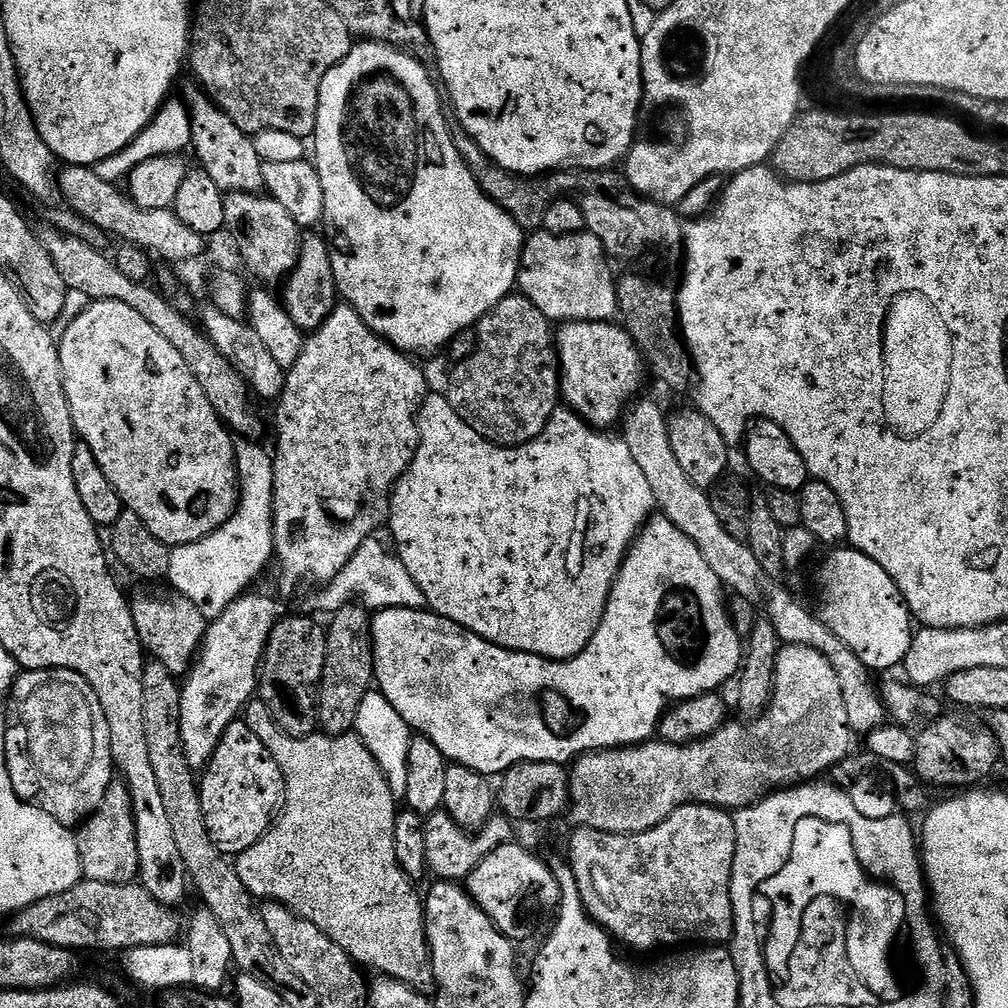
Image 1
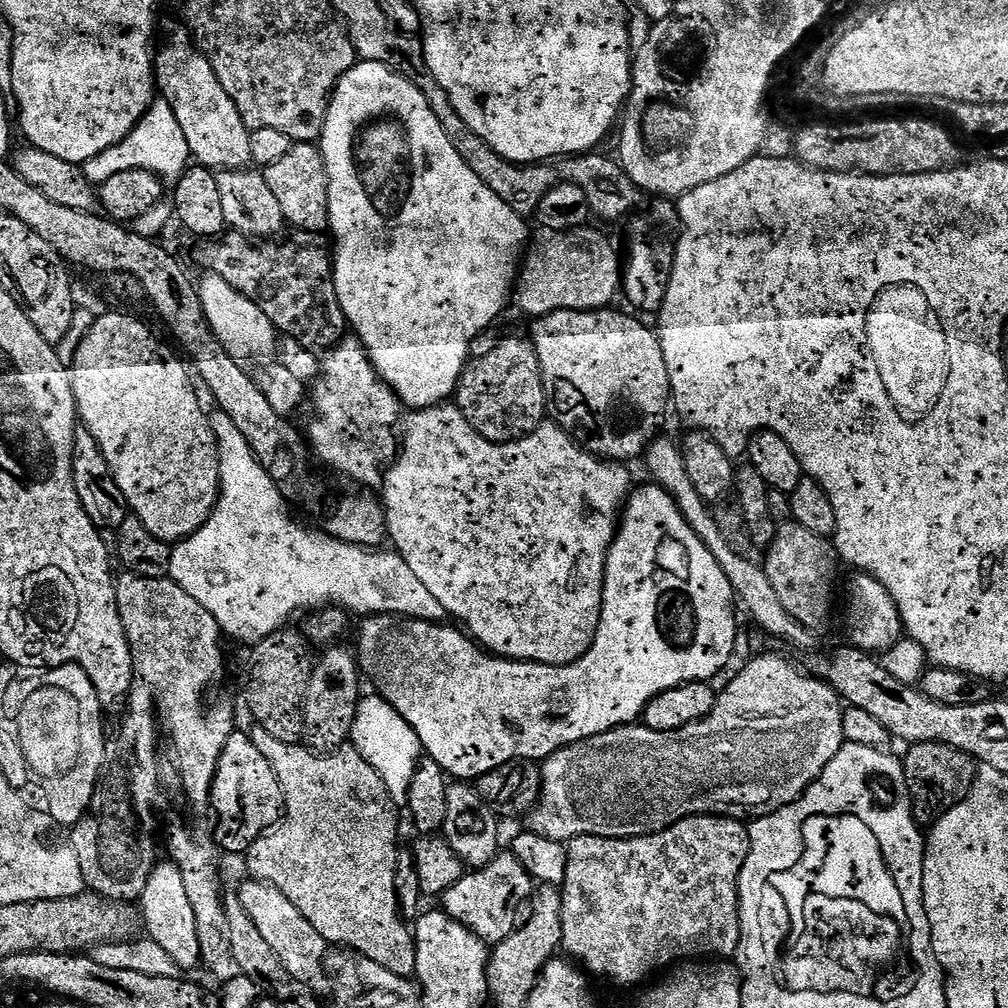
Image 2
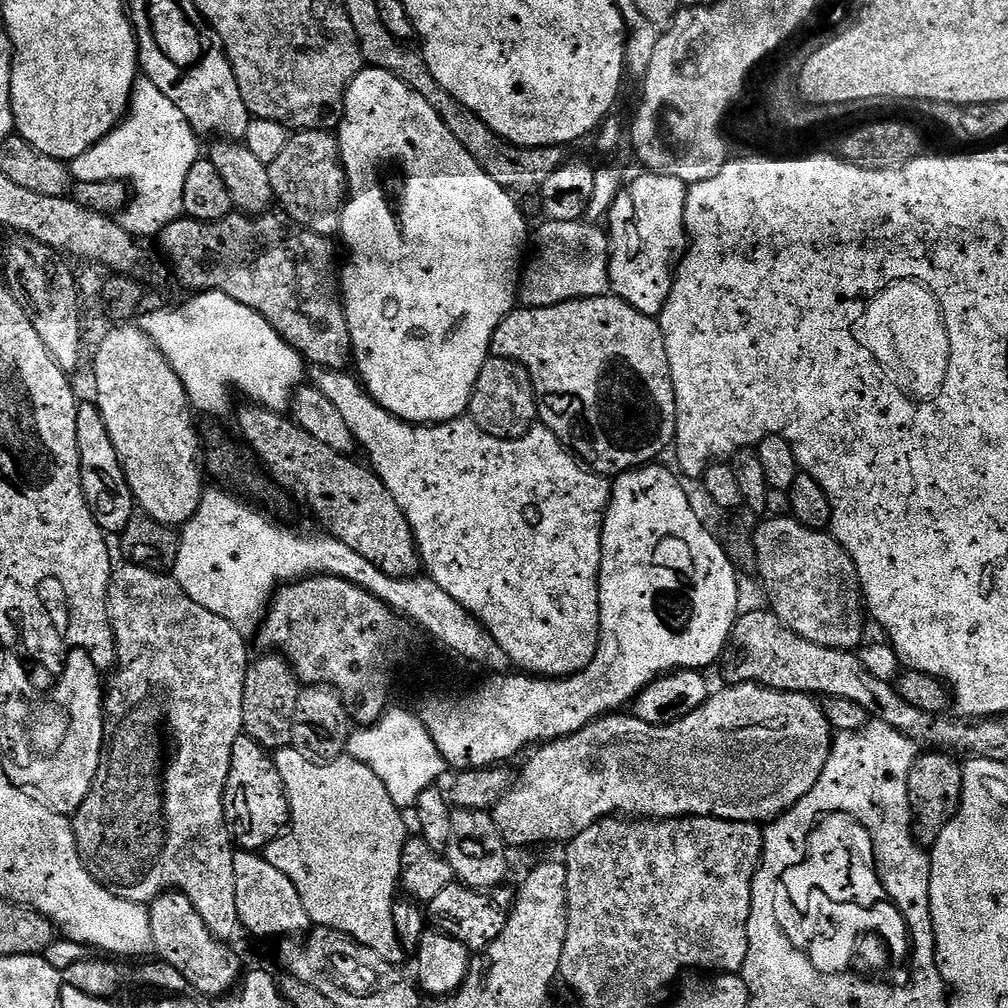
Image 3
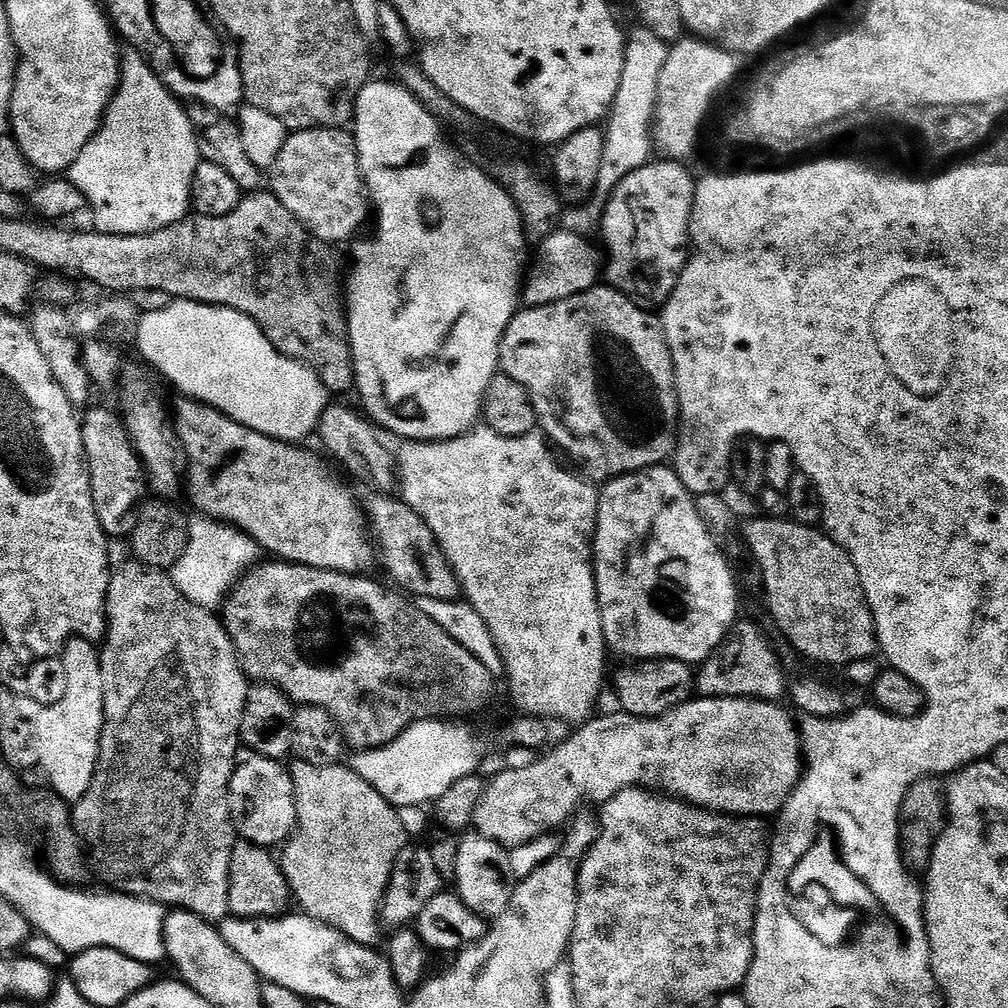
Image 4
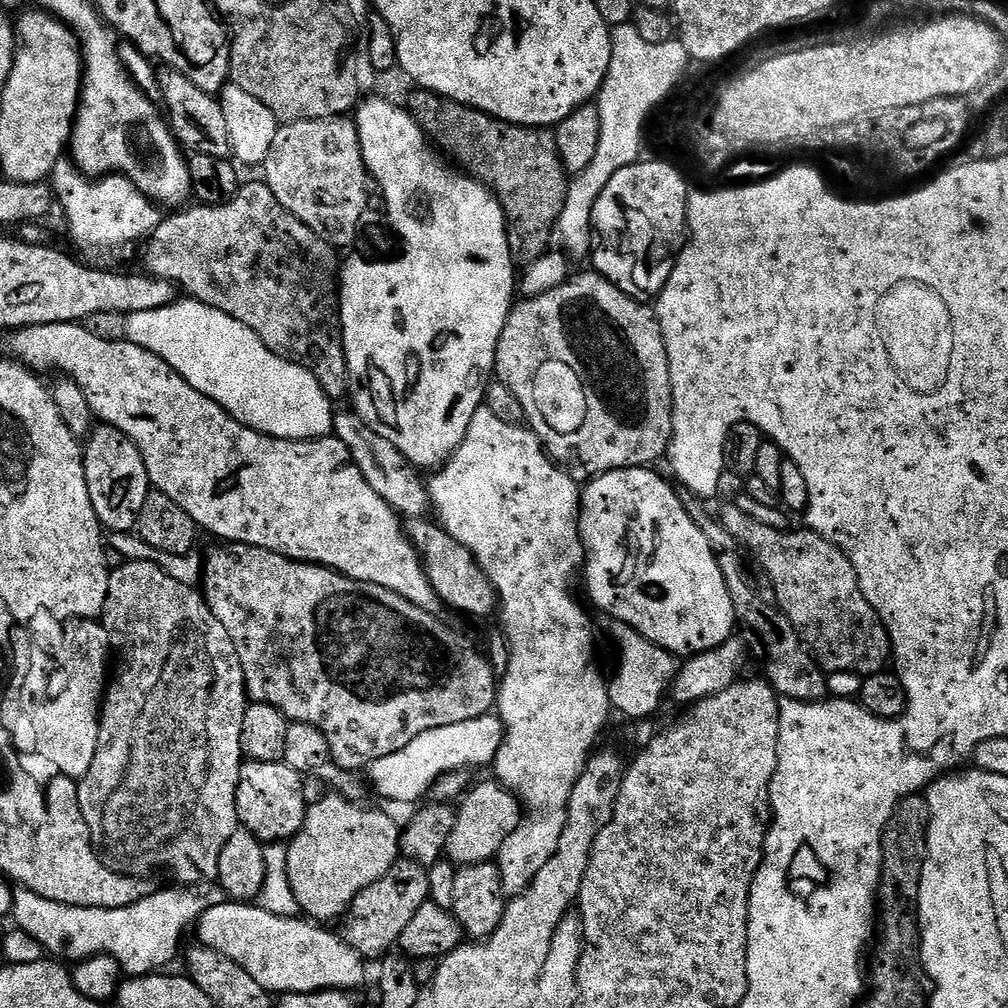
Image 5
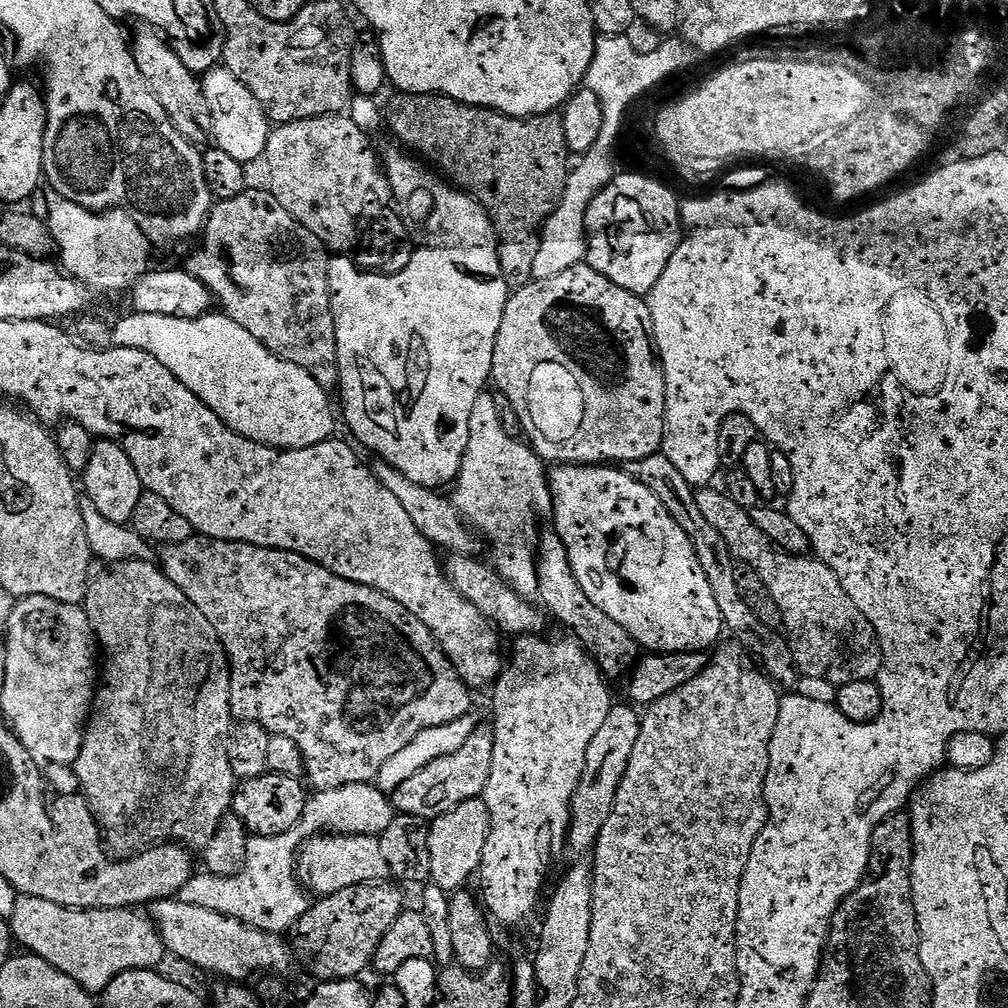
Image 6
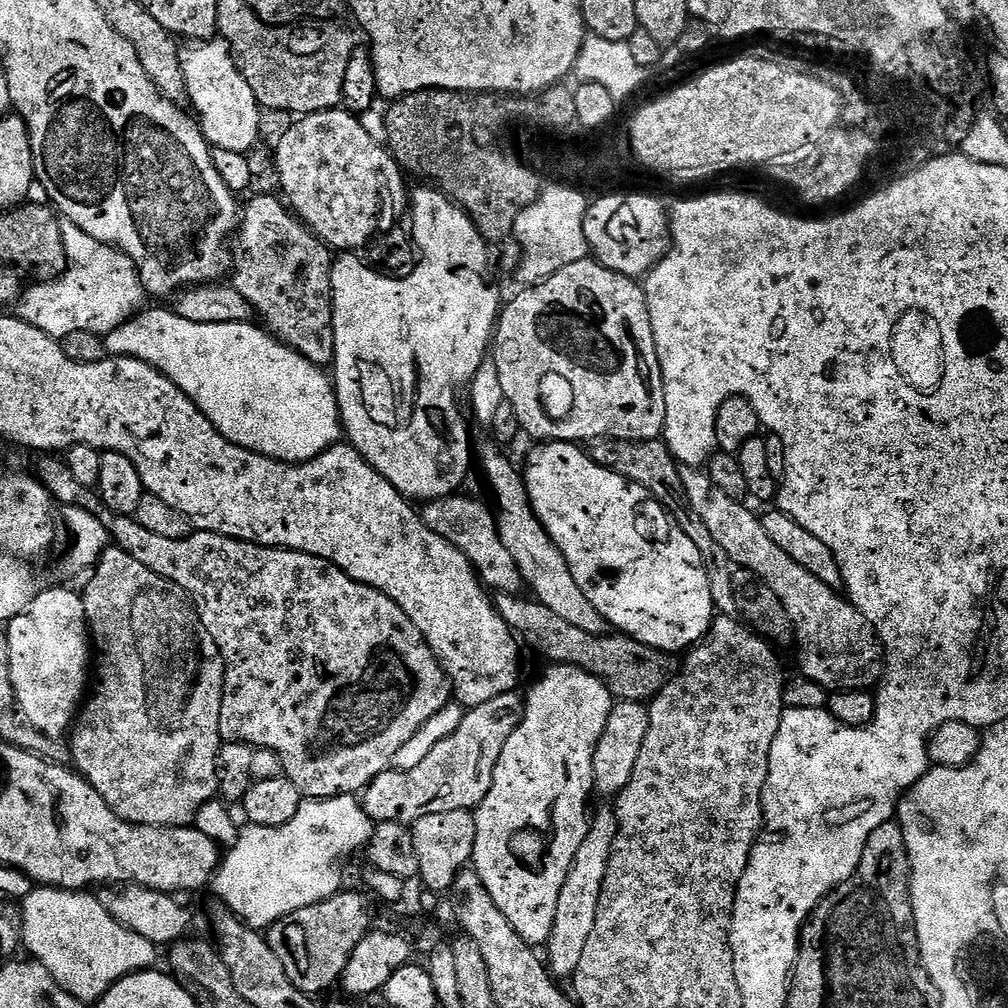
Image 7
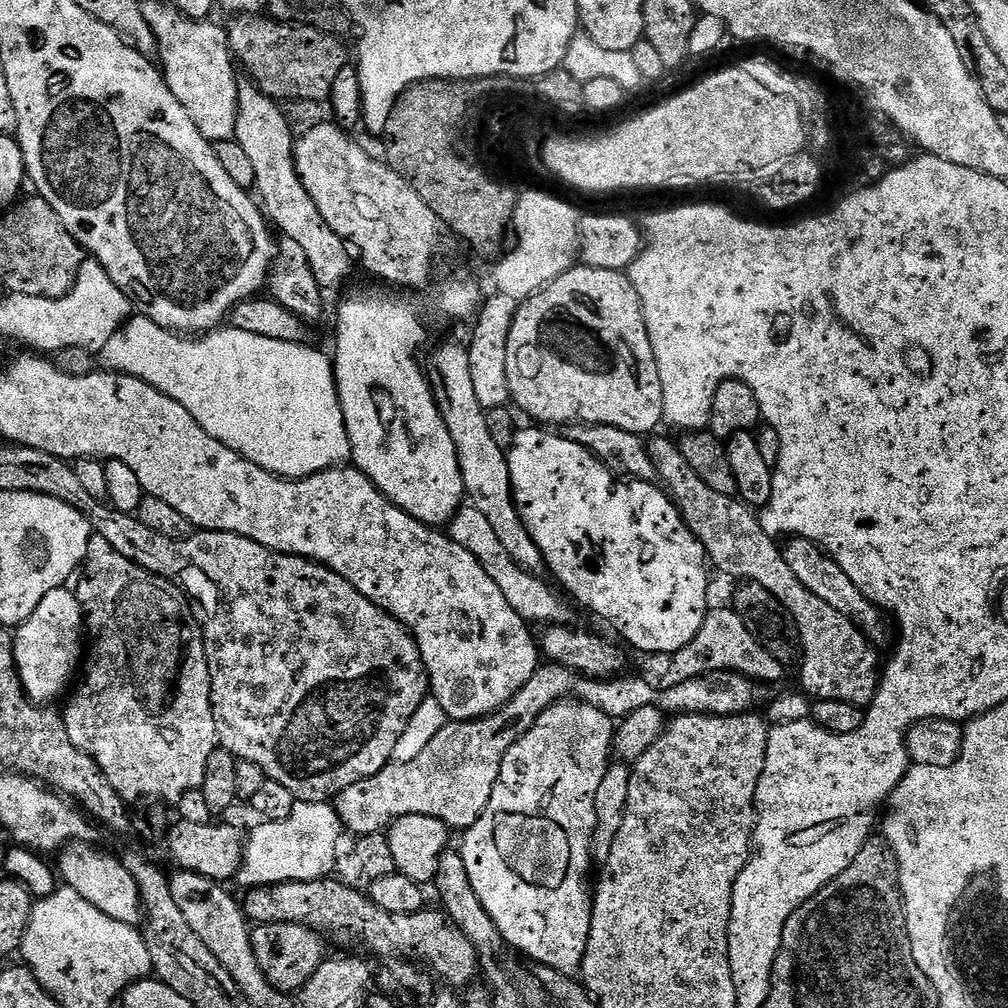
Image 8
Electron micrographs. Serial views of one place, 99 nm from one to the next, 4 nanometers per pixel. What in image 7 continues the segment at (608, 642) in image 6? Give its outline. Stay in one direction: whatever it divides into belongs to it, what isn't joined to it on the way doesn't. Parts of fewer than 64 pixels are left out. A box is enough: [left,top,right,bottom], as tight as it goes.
[478,444,610,636]

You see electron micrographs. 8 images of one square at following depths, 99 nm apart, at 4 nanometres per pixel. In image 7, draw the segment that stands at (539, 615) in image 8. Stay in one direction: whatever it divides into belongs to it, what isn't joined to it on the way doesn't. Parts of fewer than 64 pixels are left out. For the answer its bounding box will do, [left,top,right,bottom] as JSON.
[422,494,522,593]

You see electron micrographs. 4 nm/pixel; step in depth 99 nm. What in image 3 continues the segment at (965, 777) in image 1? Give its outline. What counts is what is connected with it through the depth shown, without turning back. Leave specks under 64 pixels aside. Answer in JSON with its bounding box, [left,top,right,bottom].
[908,750,964,846]

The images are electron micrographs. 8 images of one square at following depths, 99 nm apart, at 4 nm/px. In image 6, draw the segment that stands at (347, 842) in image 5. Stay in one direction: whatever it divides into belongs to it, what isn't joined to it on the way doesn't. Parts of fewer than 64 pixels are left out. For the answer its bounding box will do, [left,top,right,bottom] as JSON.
[298,834,392,897]

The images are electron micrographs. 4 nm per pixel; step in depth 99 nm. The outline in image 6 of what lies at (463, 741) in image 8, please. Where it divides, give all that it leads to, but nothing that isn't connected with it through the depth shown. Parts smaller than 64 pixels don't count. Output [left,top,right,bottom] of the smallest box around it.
[391,726,496,821]

